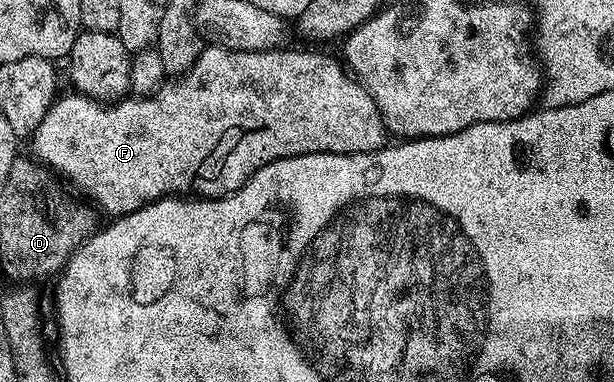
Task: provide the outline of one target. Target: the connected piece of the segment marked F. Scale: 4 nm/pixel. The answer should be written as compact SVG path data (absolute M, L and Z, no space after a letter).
M209 43L189 70L166 80L157 92L150 93L147 97L129 95L122 100L106 104L76 91L70 92L70 97L58 96L47 111L47 115L43 115L43 123L39 123L39 127L33 133L31 138L33 153L46 170L52 171L58 178L66 177L83 196L90 197L103 212L110 213L108 215L110 218L116 219L126 217L129 213L139 211L145 205L170 195L196 195L201 199L226 197L228 193L239 191L239 187L243 187L243 183L247 183L247 179L251 179L255 171L279 159L312 153L376 153L377 150L386 148L385 121L381 118L375 99L371 99L371 95L363 88L361 82L347 75L339 61L337 63L319 53L300 53L297 49L289 48L235 51L216 43Z

